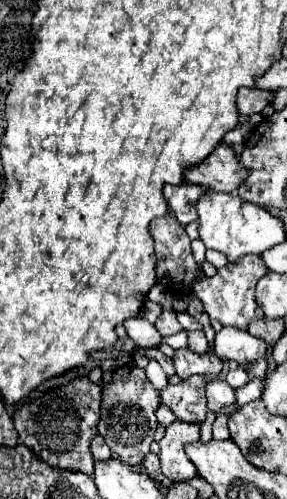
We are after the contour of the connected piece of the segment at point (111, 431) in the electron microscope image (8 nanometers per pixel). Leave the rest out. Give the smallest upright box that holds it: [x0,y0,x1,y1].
[98,364,160,466]

